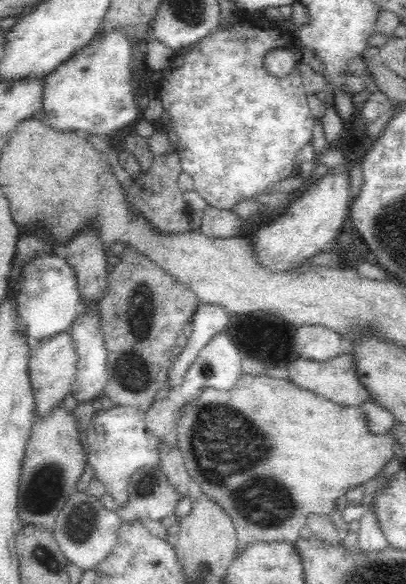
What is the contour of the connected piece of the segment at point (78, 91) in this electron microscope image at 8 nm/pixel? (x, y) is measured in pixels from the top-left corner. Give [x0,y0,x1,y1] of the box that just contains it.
[41,32,142,136]

